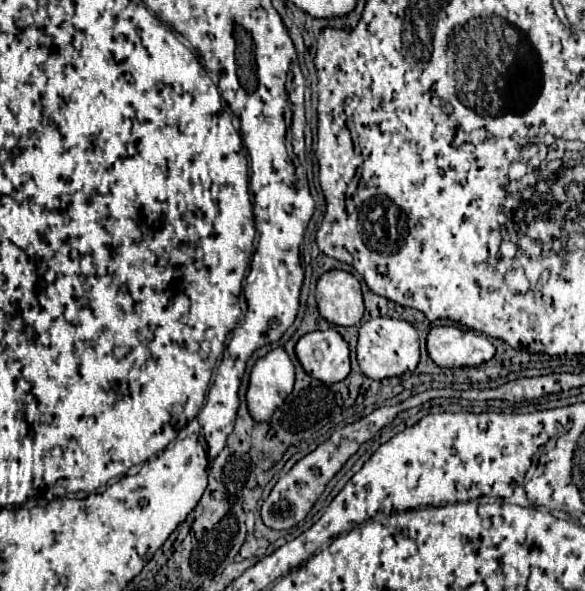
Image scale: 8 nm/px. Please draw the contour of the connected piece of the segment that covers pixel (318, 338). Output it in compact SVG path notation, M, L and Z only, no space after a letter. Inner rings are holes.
M335 328L301 336L295 354L311 378L333 384L349 374L349 346Z

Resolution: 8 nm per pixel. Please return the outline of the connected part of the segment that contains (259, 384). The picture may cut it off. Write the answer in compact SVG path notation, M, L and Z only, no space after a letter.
M275 348L255 362L247 388L247 408L255 422L271 418L291 394L293 380L293 362L283 348Z

